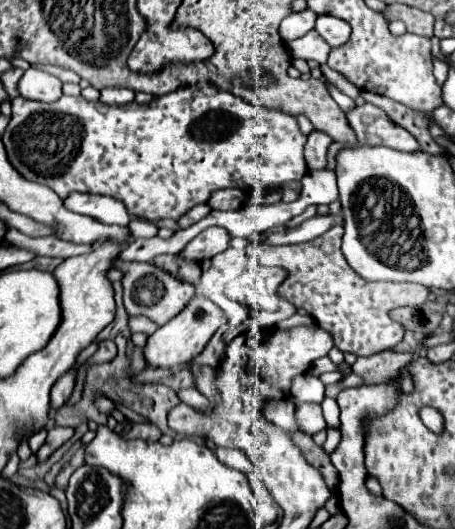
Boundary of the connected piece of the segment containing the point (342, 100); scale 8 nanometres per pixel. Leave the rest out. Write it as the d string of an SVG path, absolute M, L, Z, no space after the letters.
M325 83L325 85L327 85L327 91L329 91L329 95L335 99L335 103L337 103L337 105L339 105L343 111L347 111L349 107L351 107L351 109L355 107L355 101L353 101L351 97L347 97L345 93L341 93L341 91L339 91L335 85L331 85L331 83Z

